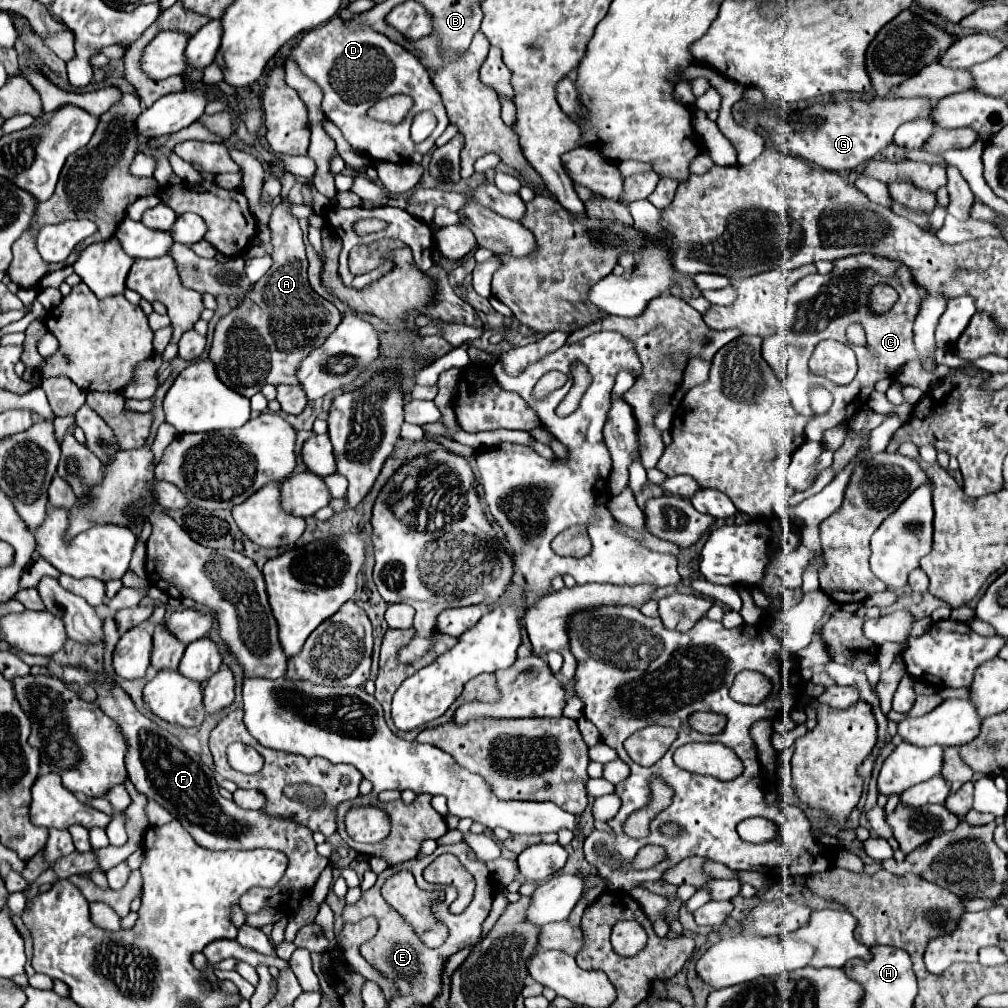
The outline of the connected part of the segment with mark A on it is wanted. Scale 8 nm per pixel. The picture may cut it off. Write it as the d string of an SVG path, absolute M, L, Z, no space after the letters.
M275 204L269 230L273 266L251 286L247 298L217 322L209 350L219 380L247 398L261 392L265 384L299 384L295 374L301 360L319 348L341 322L341 312L335 304L321 298L307 280L309 264L299 222L289 214L285 204Z

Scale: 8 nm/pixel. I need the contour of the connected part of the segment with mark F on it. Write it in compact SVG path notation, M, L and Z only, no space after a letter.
M105 618L103 622L105 632L105 656L103 656L103 684L95 686L97 692L97 704L99 708L115 720L115 724L121 728L121 734L127 742L127 772L135 788L143 794L147 794L149 800L159 802L165 810L169 810L199 842L201 846L207 846L211 850L227 850L227 848L273 848L281 850L289 858L287 872L283 874L277 888L251 888L241 898L241 910L245 914L259 912L267 906L277 906L285 910L287 914L293 914L301 902L295 902L295 896L303 900L313 888L321 874L321 870L329 864L329 858L323 858L315 850L313 832L307 830L307 826L301 826L289 818L271 816L263 810L243 810L233 800L225 800L219 794L219 786L215 782L215 774L211 768L203 764L199 754L187 750L173 734L165 732L163 728L155 726L153 722L143 716L135 704L131 702L129 694L115 682L113 668L111 668L111 652L119 640L119 630L115 626L113 618Z

